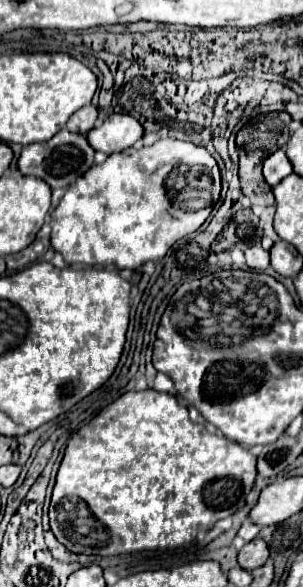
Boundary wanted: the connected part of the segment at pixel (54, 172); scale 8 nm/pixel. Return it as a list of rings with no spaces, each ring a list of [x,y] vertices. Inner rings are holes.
[[[68,129],[58,131],[50,141],[26,145],[18,159],[18,169],[22,175],[38,177],[38,179],[46,181],[52,189],[70,187],[70,183],[74,183],[74,179],[78,179],[78,175],[86,173],[92,165],[94,165],[94,149],[88,145],[88,139],[84,135],[70,133]]]

